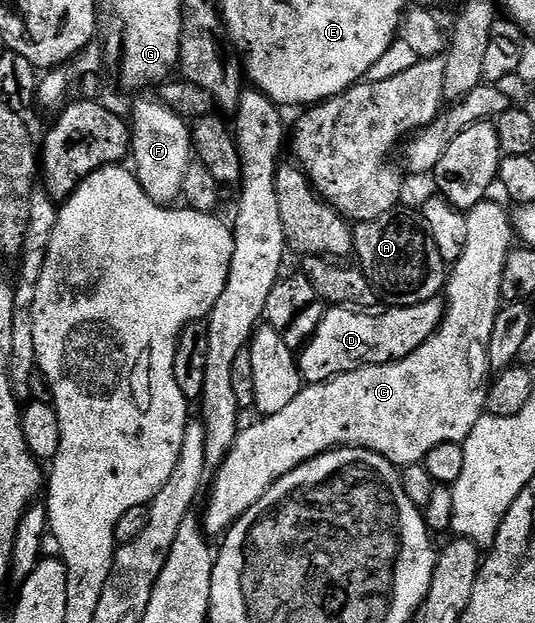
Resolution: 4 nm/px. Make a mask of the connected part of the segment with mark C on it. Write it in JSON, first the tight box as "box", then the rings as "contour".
{"box":[202,199,514,539],"contour":[[[485,199],[479,201],[476,206],[472,209],[467,210],[466,213],[466,247],[462,247],[462,255],[457,259],[456,262],[451,266],[450,272],[446,277],[446,308],[444,310],[444,318],[442,319],[442,323],[438,327],[438,331],[434,334],[430,339],[426,339],[426,343],[422,343],[422,347],[418,347],[418,351],[414,351],[410,354],[406,359],[402,359],[401,361],[392,361],[389,365],[370,365],[365,368],[359,369],[358,371],[354,371],[353,373],[343,373],[342,375],[338,375],[337,377],[331,377],[329,381],[325,381],[323,385],[310,385],[305,384],[303,388],[301,388],[300,394],[294,398],[292,402],[285,407],[283,411],[278,411],[278,415],[270,415],[269,417],[261,416],[260,421],[256,421],[252,426],[241,428],[240,434],[236,436],[236,442],[234,443],[234,447],[231,451],[228,452],[227,459],[222,463],[222,467],[220,469],[215,470],[213,479],[211,478],[210,487],[212,483],[212,494],[208,497],[208,506],[205,507],[204,513],[202,512],[202,524],[204,526],[205,534],[209,538],[215,539],[219,538],[221,535],[228,532],[229,529],[232,528],[233,525],[236,524],[236,520],[241,517],[246,511],[250,511],[250,507],[254,507],[254,503],[258,503],[258,499],[262,499],[262,495],[266,495],[266,491],[276,482],[278,479],[282,479],[282,475],[286,475],[290,471],[294,471],[298,468],[302,463],[306,463],[310,459],[314,459],[318,455],[322,455],[323,453],[329,453],[332,449],[343,449],[345,447],[350,449],[369,449],[370,451],[374,451],[378,455],[382,455],[386,460],[390,462],[391,465],[397,467],[407,467],[410,465],[419,465],[426,459],[426,455],[430,455],[430,451],[434,451],[434,447],[442,447],[442,443],[454,443],[455,445],[461,444],[467,437],[470,435],[470,431],[474,431],[474,423],[478,423],[478,419],[480,417],[485,416],[486,410],[484,407],[484,400],[488,397],[488,390],[486,386],[490,381],[490,370],[488,367],[488,344],[490,343],[490,331],[494,331],[494,319],[498,315],[498,311],[500,310],[502,304],[502,298],[500,292],[502,291],[502,271],[506,267],[506,259],[508,258],[508,253],[514,247],[514,230],[512,228],[512,220],[510,218],[509,210],[506,208],[503,209],[502,206],[499,205],[498,202],[492,201],[493,199]]]}

